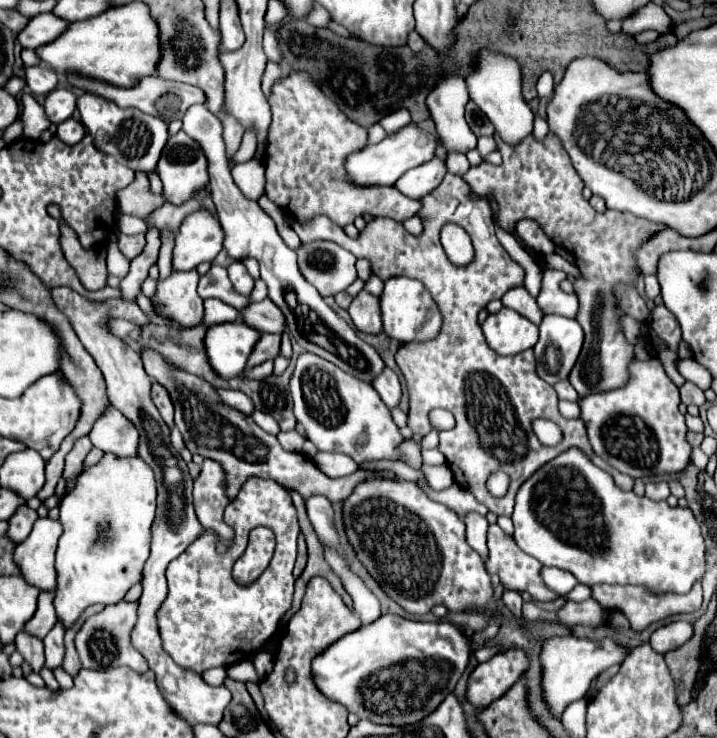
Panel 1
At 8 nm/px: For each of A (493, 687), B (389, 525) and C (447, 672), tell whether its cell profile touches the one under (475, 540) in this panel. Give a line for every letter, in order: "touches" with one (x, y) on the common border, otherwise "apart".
A: apart
B: touches (469, 545)
C: apart

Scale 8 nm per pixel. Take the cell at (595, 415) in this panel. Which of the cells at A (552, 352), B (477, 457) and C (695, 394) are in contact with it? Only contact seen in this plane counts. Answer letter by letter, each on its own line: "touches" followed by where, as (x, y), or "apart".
A: apart
B: touches (588, 437)
C: touches (679, 393)

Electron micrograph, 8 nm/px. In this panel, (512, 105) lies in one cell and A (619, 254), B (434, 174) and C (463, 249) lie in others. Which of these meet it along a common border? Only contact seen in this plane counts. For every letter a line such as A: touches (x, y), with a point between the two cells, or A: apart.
A: touches (509, 143)
B: apart
C: apart

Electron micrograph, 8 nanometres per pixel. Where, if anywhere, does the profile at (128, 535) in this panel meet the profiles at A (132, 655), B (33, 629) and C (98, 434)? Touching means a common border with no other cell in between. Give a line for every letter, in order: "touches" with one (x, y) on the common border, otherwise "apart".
A: touches (113, 603)
B: touches (53, 605)
C: touches (121, 455)

